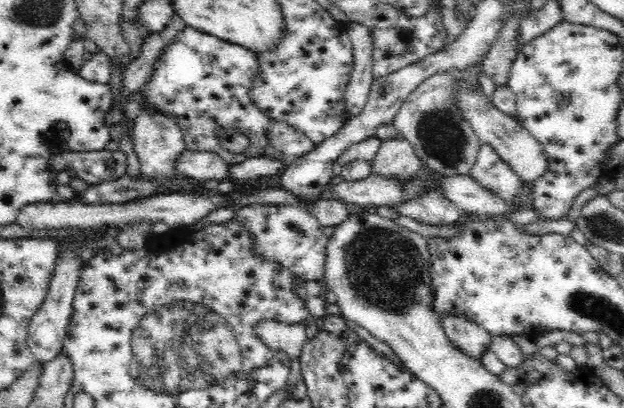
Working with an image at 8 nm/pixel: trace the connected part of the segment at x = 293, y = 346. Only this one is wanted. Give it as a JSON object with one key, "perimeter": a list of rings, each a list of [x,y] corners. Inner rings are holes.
{"perimeter":[[[303,321],[293,324],[286,322],[259,322],[253,326],[261,341],[265,341],[271,349],[283,349],[289,353],[291,360],[300,356],[303,343],[307,340],[306,327]]]}

